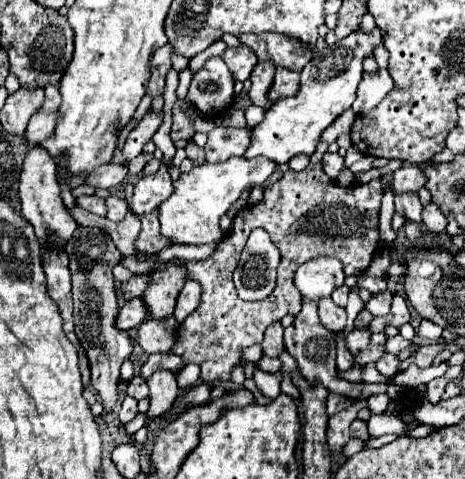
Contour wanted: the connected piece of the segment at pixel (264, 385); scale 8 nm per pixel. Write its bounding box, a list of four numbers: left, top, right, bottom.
[253,367,281,399]

